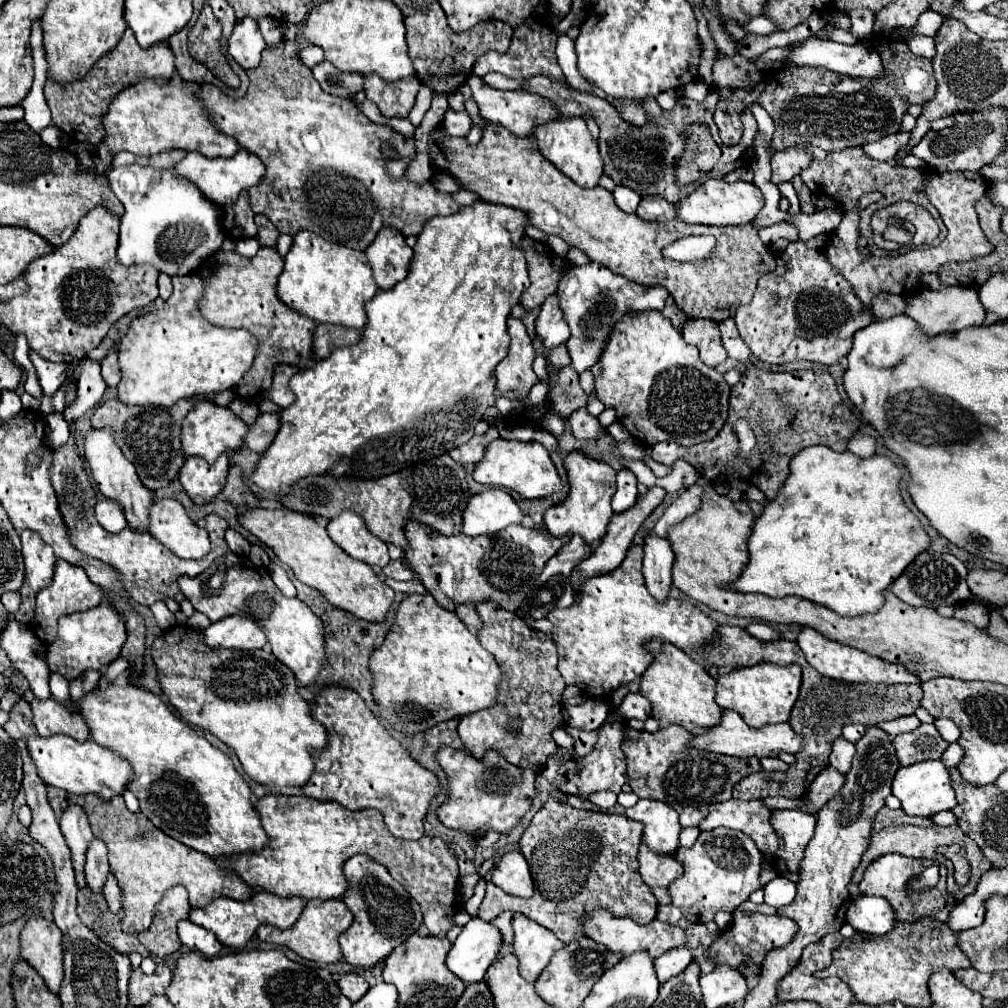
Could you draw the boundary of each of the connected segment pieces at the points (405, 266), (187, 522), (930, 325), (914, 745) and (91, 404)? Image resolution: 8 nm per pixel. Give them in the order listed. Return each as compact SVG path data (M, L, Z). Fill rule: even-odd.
M383 228L375 242L371 242L371 246L365 250L365 256L377 286L381 290L389 290L407 276L413 250L405 244L405 238L399 234L399 230Z
M159 500L151 506L149 532L179 558L203 558L209 536L199 528L177 500Z
M949 286L943 290L931 290L923 288L915 294L904 293L904 298L907 300L905 306L905 314L911 316L919 328L929 334L941 334L941 332L957 332L963 330L967 326L979 326L985 322L985 308L979 302L979 294L975 288L967 288L967 286Z
M921 724L913 732L895 736L893 746L897 750L897 758L901 766L909 766L915 762L941 758L941 754L949 744L941 738L941 734L933 724Z
M85 360L83 362L77 386L79 386L77 400L63 412L67 422L73 422L79 416L83 416L87 410L95 408L97 402L101 400L105 388L107 388L107 384L101 378L101 364L97 360Z

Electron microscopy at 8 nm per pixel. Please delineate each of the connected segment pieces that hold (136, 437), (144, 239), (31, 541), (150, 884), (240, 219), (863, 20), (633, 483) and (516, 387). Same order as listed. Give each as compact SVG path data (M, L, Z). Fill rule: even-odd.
M107 400L91 416L93 428L111 428L115 430L115 444L127 456L127 460L137 468L141 482L149 490L165 488L171 480L177 478L185 454L181 448L181 420L185 410L183 402L175 404L173 408L165 406L123 406L117 400Z
M129 164L109 170L107 178L125 208L117 248L117 258L125 262L125 266L151 262L163 274L185 276L221 248L225 230L219 206L207 202L201 190L191 180L175 174L175 170Z
M23 530L21 534L23 544L23 560L25 560L25 580L21 586L21 608L15 612L15 620L21 624L31 624L35 612L35 596L39 590L51 584L53 568L55 568L55 554L53 550L33 532Z
M65 794L65 798L69 804L77 804L85 810L93 834L107 844L111 874L117 878L117 884L123 892L123 932L139 934L145 928L149 928L153 910L157 902L163 898L163 892L177 884L187 888L189 904L193 908L203 908L217 896L227 896L233 900L251 898L253 890L247 884L243 884L241 878L221 870L213 858L187 848L181 842L175 842L171 836L151 826L149 818L141 812L129 812L121 796L113 798L111 802L99 802L95 796L83 798L75 794Z
M243 190L243 194L239 194L235 206L231 206L231 218L223 218L223 224L227 228L227 232L235 238L255 238L257 236L257 226L253 222L253 212L249 206L249 196Z
M855 8L855 12L849 12L851 16L851 34L861 40L865 36L869 36L873 32L873 22L875 22L875 14L877 12L871 12L869 8Z
M621 468L617 472L617 492L613 494L613 510L629 510L637 500L637 478L631 470Z
M509 318L507 328L511 336L511 346L509 354L495 368L497 390L503 396L513 394L517 400L523 400L533 388L533 384L539 382L531 368L535 360L535 350L521 320Z

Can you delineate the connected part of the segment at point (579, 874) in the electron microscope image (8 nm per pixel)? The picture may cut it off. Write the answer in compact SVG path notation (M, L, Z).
M549 794L519 842L521 852L531 864L535 894L523 900L497 890L495 884L487 884L477 914L481 920L491 922L503 910L521 912L549 928L563 942L583 936L583 914L595 908L607 908L615 916L629 916L639 924L649 924L657 914L657 900L639 874L637 850L641 834L641 822L627 816L575 810L569 804L561 804L555 794Z

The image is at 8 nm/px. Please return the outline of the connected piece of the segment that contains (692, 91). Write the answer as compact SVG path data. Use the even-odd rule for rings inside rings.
M697 80L685 85L684 96L701 102L706 97L709 91L709 86Z

